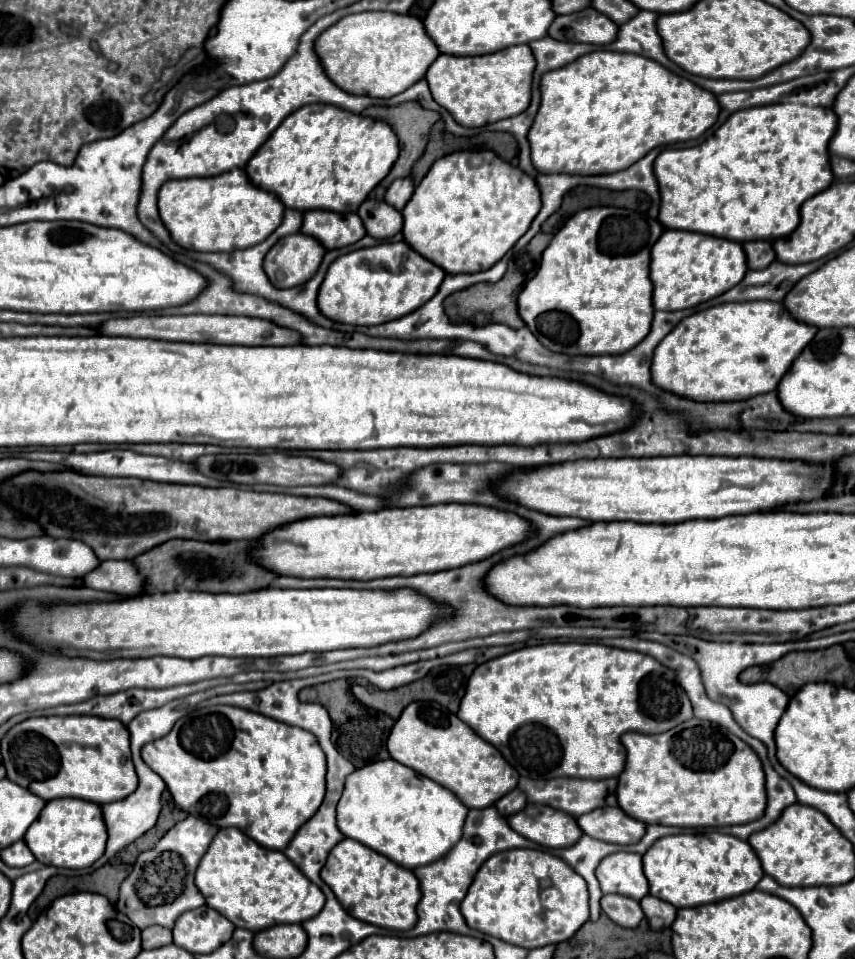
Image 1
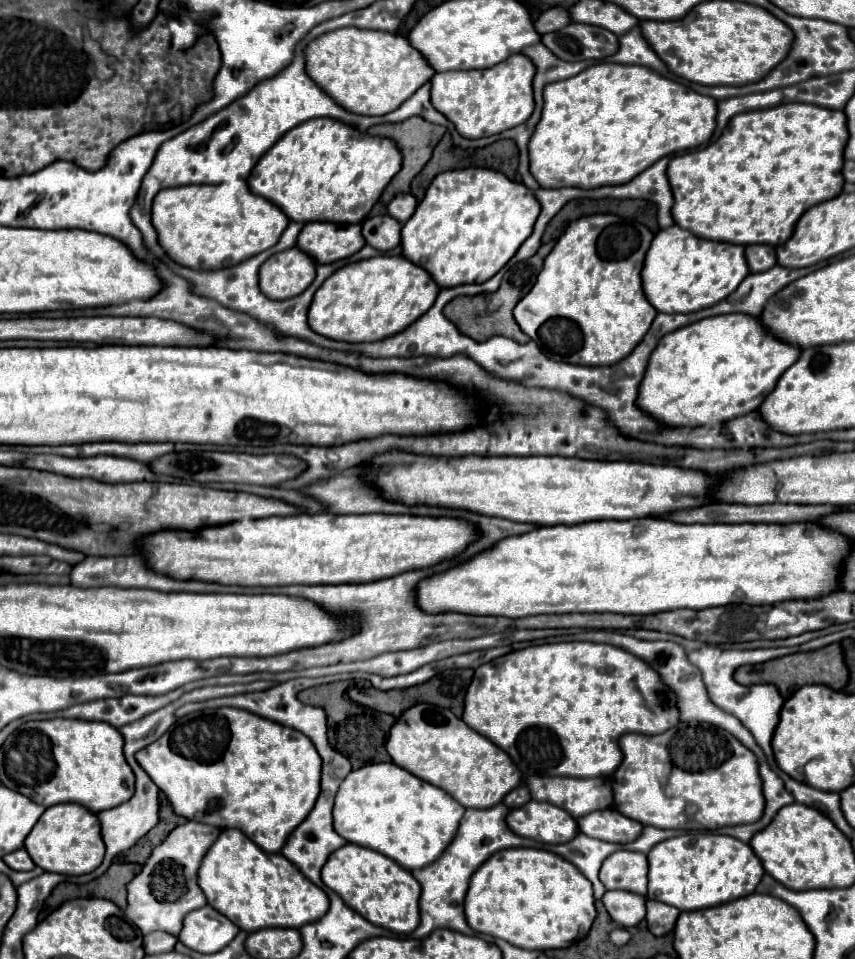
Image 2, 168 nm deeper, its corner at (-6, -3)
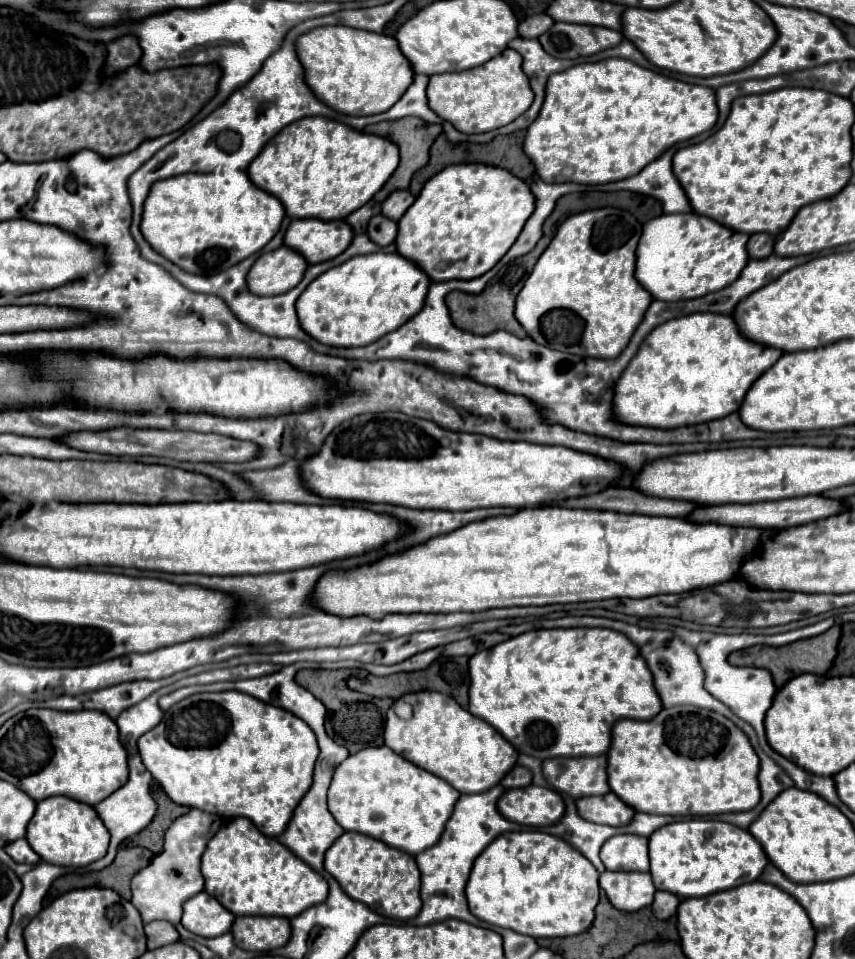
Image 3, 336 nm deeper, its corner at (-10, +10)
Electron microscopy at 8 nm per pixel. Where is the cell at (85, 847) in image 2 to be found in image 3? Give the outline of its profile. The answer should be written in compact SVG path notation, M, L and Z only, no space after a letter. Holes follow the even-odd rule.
M47 797L37 803L37 811L27 827L27 841L43 861L67 867L83 867L107 853L109 831L103 827L97 811L69 797Z

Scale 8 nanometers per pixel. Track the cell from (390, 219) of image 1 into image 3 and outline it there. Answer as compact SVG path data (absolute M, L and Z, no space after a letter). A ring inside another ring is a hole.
M375 215L375 219L369 221L367 235L373 243L385 247L385 245L393 243L397 237L397 223L393 219L383 217L383 215Z

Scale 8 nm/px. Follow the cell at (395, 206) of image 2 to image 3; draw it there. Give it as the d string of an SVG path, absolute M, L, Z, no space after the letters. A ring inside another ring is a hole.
M401 189L401 191L393 191L385 201L383 201L383 215L387 215L393 221L399 221L403 217L403 213L413 205L415 197L411 191Z

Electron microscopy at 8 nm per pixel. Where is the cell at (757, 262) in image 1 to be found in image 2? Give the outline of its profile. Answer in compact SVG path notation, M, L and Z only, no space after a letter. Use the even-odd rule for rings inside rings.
M753 244L745 248L747 266L751 272L765 272L767 268L773 268L777 264L775 248L767 244Z

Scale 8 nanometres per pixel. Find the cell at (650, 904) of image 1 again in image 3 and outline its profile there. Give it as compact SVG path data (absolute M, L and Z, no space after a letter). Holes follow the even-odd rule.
M657 891L651 909L653 909L653 915L657 919L669 919L677 913L679 903L681 903L681 899L677 895L673 895L669 891Z

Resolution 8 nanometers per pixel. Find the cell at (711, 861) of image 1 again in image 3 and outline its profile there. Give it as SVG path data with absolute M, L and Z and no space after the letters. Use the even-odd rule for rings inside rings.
M689 819L661 827L649 837L649 859L653 885L681 899L707 897L757 881L769 863L761 843L749 831L713 819Z

